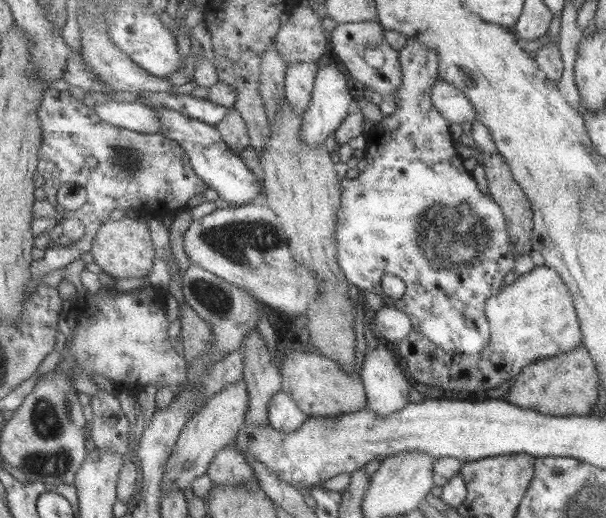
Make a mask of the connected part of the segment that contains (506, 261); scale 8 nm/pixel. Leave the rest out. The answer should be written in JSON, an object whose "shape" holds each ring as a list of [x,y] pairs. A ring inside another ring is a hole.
{"shape":[[[408,37],[404,40],[401,48],[397,49],[397,55],[401,70],[400,84],[393,92],[395,99],[394,111],[385,117],[382,117],[379,122],[373,125],[368,131],[368,140],[373,140],[373,143],[368,144],[365,148],[366,168],[363,172],[359,172],[356,178],[340,178],[340,207],[336,213],[336,236],[337,241],[337,263],[344,273],[345,279],[350,286],[356,286],[360,291],[366,291],[380,296],[384,305],[394,307],[401,310],[411,320],[412,328],[419,333],[422,333],[428,342],[440,348],[440,350],[450,354],[468,354],[474,355],[480,352],[482,348],[488,344],[490,333],[489,324],[484,314],[485,301],[500,292],[503,287],[502,277],[508,270],[515,265],[516,256],[511,254],[511,246],[508,244],[508,237],[506,237],[506,222],[504,221],[502,211],[492,201],[489,193],[481,194],[476,187],[475,181],[472,179],[470,172],[463,168],[462,161],[455,149],[455,141],[450,135],[449,124],[442,118],[442,115],[433,107],[430,98],[430,91],[432,86],[439,80],[438,76],[438,61],[439,58],[435,52],[430,50],[426,44],[422,44],[420,40],[414,37]],[[385,274],[393,274],[398,276],[406,291],[402,298],[394,300],[388,298],[380,286],[380,278]]]}

